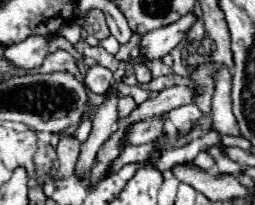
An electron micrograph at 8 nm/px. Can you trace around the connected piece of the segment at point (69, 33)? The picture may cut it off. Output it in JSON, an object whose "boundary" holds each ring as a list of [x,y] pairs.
{"boundary":[[[69,20],[69,22],[65,22],[65,24],[59,28],[57,36],[69,40],[71,44],[77,44],[79,38],[81,38],[81,26],[79,26],[75,20]]]}

